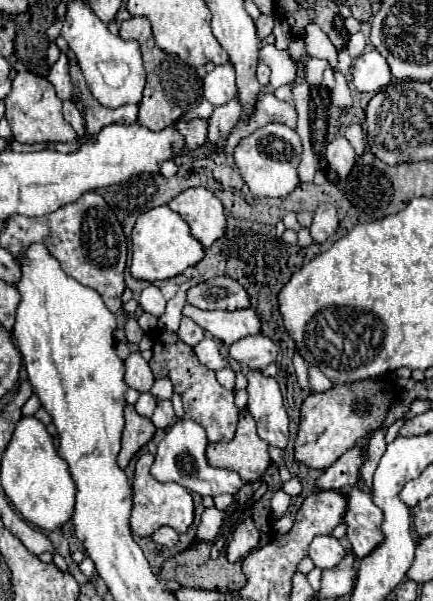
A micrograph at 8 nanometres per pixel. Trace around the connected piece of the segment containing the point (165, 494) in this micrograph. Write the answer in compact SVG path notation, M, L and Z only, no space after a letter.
M143 453L135 465L133 477L133 513L131 513L131 531L139 537L151 537L159 527L169 525L177 533L185 533L193 523L193 499L187 489L177 483L159 483L151 477L149 469L153 463L151 453Z

